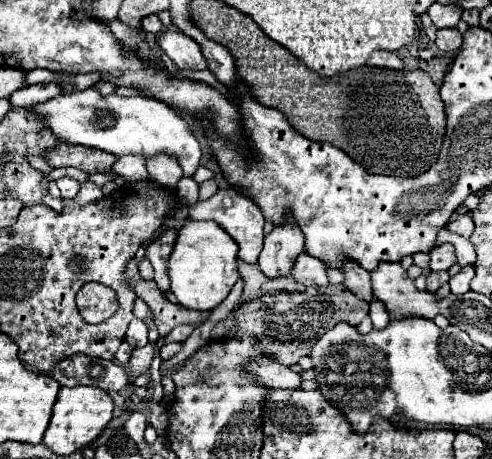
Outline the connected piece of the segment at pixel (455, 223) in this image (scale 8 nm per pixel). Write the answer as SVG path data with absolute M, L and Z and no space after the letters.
M467 212L465 214L457 214L447 224L447 230L453 232L453 234L459 234L463 238L469 238L471 232L473 232L473 220L471 220L471 216Z

